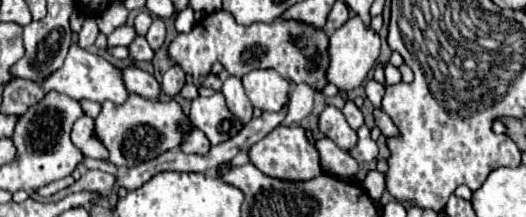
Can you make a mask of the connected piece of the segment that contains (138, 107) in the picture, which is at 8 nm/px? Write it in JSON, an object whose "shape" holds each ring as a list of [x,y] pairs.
{"shape":[[[131,93],[123,105],[115,105],[111,101],[101,103],[101,113],[95,119],[95,137],[109,151],[109,163],[117,167],[133,167],[177,147],[183,139],[179,125],[187,131],[191,123],[183,117],[181,107],[175,101],[151,101]]]}

